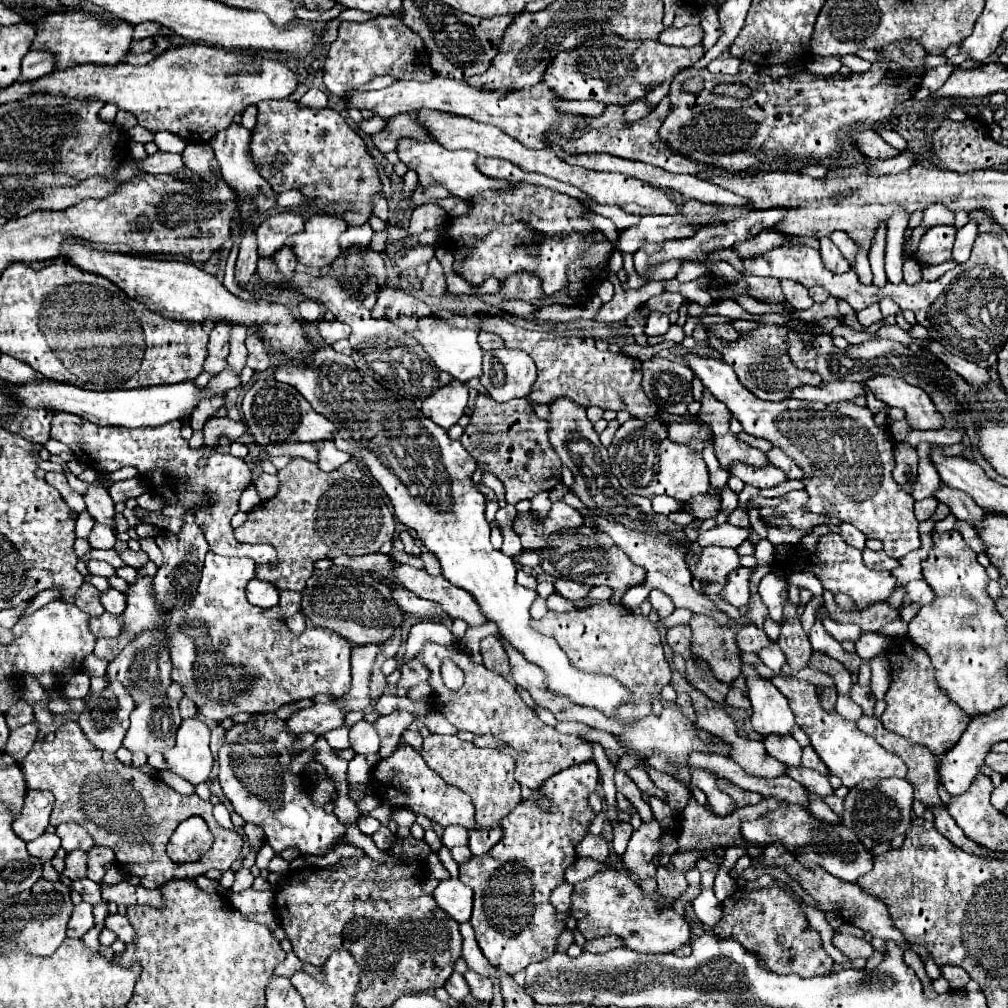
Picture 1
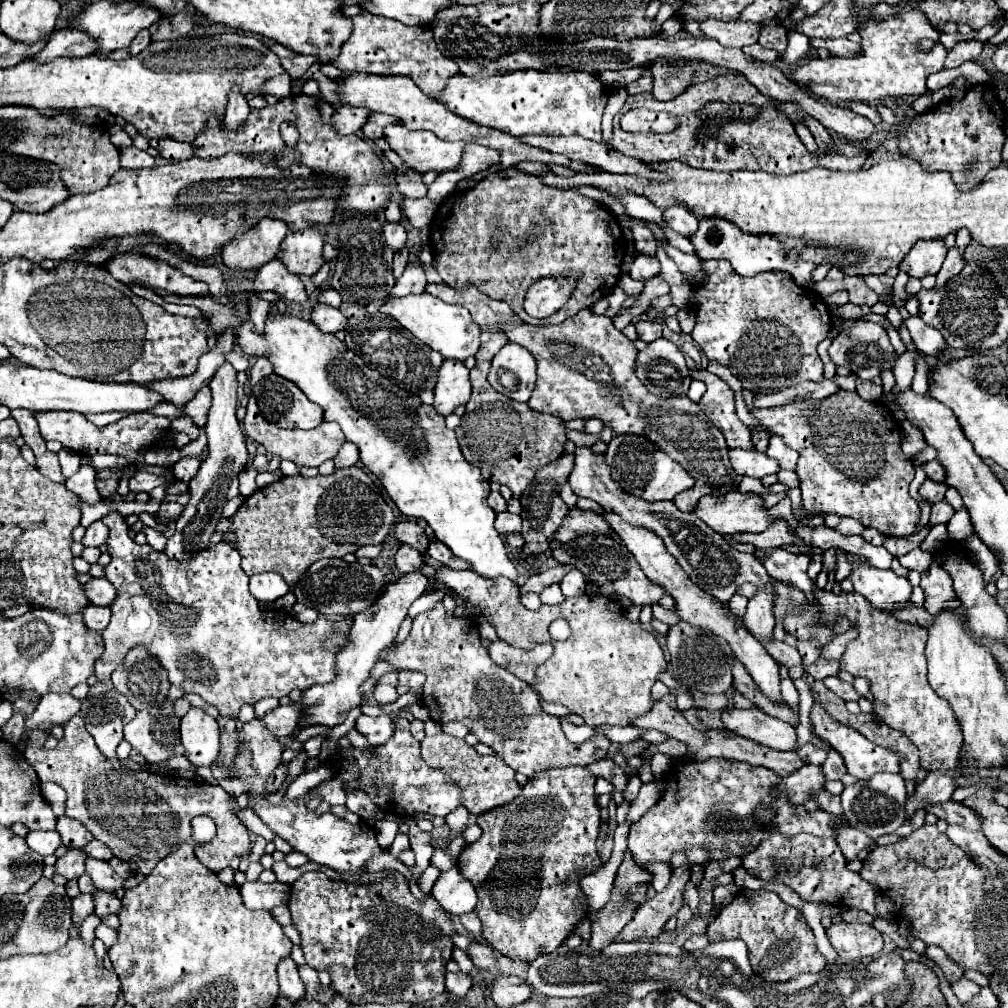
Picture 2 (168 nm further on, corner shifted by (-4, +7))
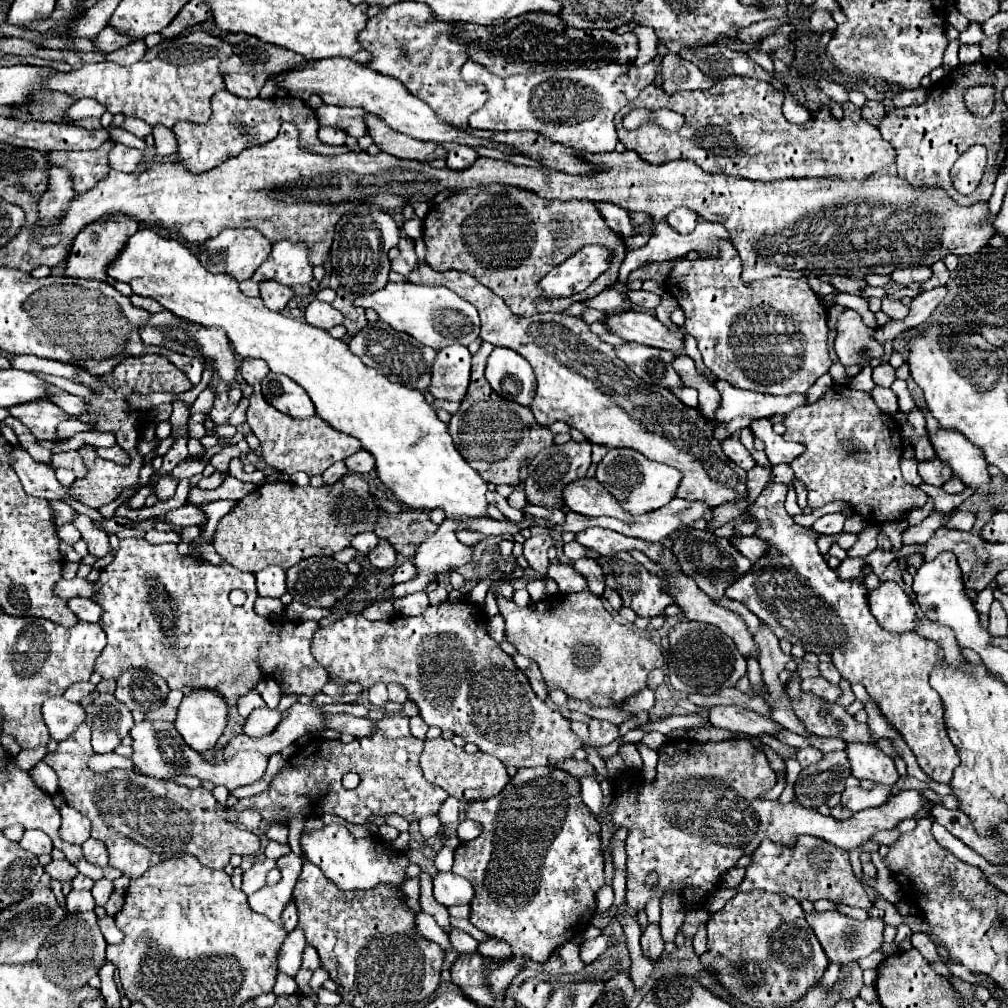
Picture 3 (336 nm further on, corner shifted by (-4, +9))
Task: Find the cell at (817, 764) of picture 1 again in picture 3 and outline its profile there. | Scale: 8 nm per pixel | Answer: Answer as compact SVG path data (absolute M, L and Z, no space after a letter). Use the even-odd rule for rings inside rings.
M804 747L804 749L798 749L796 759L800 761L802 767L808 767L808 765L818 763L822 759L822 753L818 749L814 749L814 747Z

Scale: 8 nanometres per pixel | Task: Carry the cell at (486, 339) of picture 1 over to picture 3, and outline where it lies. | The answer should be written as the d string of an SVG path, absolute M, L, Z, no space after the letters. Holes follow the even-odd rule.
M482 343L480 351L472 357L472 379L464 401L460 403L460 411L452 415L448 423L448 433L454 439L460 455L474 467L486 483L494 485L512 485L520 483L520 465L524 461L532 461L540 449L554 445L554 433L546 425L538 425L532 417L532 411L520 403L498 397L494 389L484 379L486 359L494 351L494 345Z

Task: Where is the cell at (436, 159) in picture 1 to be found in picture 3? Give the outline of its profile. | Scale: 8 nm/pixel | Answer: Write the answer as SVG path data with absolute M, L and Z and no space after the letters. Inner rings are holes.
M366 115L366 125L374 143L380 147L380 151L388 155L400 159L416 159L416 161L434 161L446 157L446 149L442 145L434 145L430 141L418 141L404 133L388 129L388 125L384 125L384 121L380 121L378 117Z

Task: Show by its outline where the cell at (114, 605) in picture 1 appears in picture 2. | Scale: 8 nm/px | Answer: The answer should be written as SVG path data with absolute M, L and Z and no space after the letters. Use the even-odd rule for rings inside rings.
M90 579L82 585L82 591L92 605L110 605L116 595L116 589L106 579Z

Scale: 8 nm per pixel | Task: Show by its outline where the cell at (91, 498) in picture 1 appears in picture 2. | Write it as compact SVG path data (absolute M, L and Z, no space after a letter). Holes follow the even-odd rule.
M120 513L102 519L110 529L108 553L112 561L104 567L106 579L116 587L116 599L110 605L112 619L104 629L106 649L96 661L96 677L108 679L120 667L126 653L136 645L144 645L168 671L170 685L196 693L206 703L214 705L220 715L236 717L240 707L258 703L264 697L284 697L292 689L308 689L316 683L330 683L336 675L336 653L322 649L322 641L332 633L346 635L350 621L328 621L320 617L314 623L300 623L286 611L262 611L256 597L248 591L248 575L240 567L240 553L228 545L218 543L212 549L192 555L190 561L172 561L166 553L154 551L148 545L138 545L128 533L128 525Z

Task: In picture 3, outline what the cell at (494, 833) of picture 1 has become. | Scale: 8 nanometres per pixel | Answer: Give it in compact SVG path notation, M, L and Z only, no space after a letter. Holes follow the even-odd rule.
M466 819L466 821L462 821L462 823L458 825L458 839L460 839L462 843L476 839L480 833L482 833L482 825L480 825L480 823L474 823L474 821L470 821L470 819Z

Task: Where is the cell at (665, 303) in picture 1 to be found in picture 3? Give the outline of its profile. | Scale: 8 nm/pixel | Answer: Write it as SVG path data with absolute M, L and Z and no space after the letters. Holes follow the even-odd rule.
M642 289L640 291L626 291L626 297L632 303L636 303L636 305L640 305L644 309L656 309L660 305L660 295L648 293L648 291L642 291Z

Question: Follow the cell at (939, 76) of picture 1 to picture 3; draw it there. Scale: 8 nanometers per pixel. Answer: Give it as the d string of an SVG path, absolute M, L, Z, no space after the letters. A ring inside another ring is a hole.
M970 23L970 27L966 31L962 31L958 37L960 45L978 45L982 39L984 39L984 33L978 23Z

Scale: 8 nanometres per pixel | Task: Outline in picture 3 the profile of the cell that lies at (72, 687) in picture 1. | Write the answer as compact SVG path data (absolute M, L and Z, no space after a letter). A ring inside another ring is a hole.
M84 681L84 683L74 683L72 687L68 687L68 689L66 689L64 697L66 697L68 701L76 701L76 703L78 703L82 697L86 697L86 695L94 693L94 689L96 689L96 685L94 685L94 683L90 683L90 681Z

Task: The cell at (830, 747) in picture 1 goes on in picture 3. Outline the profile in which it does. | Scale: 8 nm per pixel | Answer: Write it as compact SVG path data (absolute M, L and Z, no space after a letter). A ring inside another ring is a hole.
M852 741L846 745L846 753L852 767L852 775L856 779L870 779L874 783L890 783L890 785L898 781L894 759L882 753L876 745Z

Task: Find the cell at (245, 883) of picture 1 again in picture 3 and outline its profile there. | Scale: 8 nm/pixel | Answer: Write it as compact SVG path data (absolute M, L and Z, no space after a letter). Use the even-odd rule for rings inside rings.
M274 859L256 861L254 867L248 869L248 871L244 871L244 875L242 875L242 891L244 891L246 895L256 893L260 887L266 885L266 873L268 873L270 869L274 869L274 867L276 867L276 861L274 861Z

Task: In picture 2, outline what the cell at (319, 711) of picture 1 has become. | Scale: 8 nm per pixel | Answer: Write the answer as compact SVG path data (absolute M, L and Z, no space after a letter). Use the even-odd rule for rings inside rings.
M278 705L276 709L272 709L270 713L266 713L264 717L260 717L260 721L264 723L264 727L278 737L286 737L292 735L298 729L300 723L300 709L294 705Z

